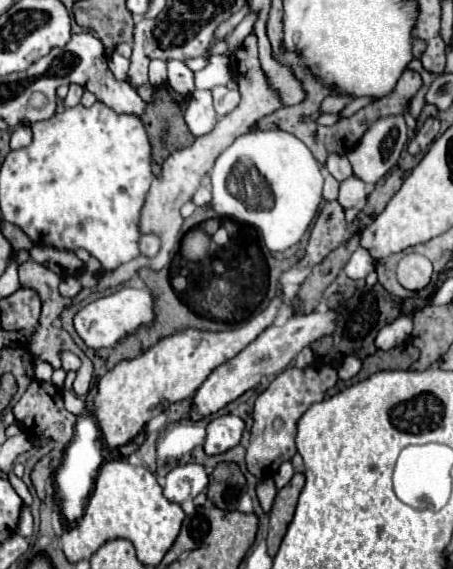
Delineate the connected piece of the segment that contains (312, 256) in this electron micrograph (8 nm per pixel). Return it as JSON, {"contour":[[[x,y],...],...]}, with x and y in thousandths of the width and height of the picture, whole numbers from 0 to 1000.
{"contour":[[[720,353],[706,367],[693,399],[684,406],[684,420],[675,431],[671,448],[662,452],[658,466],[693,469],[702,466],[728,441],[755,431],[768,417],[768,392],[759,385],[759,367],[746,353]]]}

